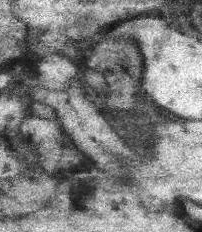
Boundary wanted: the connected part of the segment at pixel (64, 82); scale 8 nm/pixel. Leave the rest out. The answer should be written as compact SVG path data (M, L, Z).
M46 55L35 69L40 85L52 90L64 90L73 78L81 75L79 64L62 55Z

